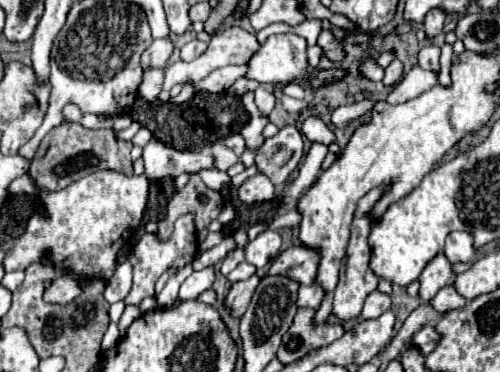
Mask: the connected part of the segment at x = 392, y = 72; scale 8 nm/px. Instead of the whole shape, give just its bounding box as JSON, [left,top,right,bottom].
[383,60,403,86]

